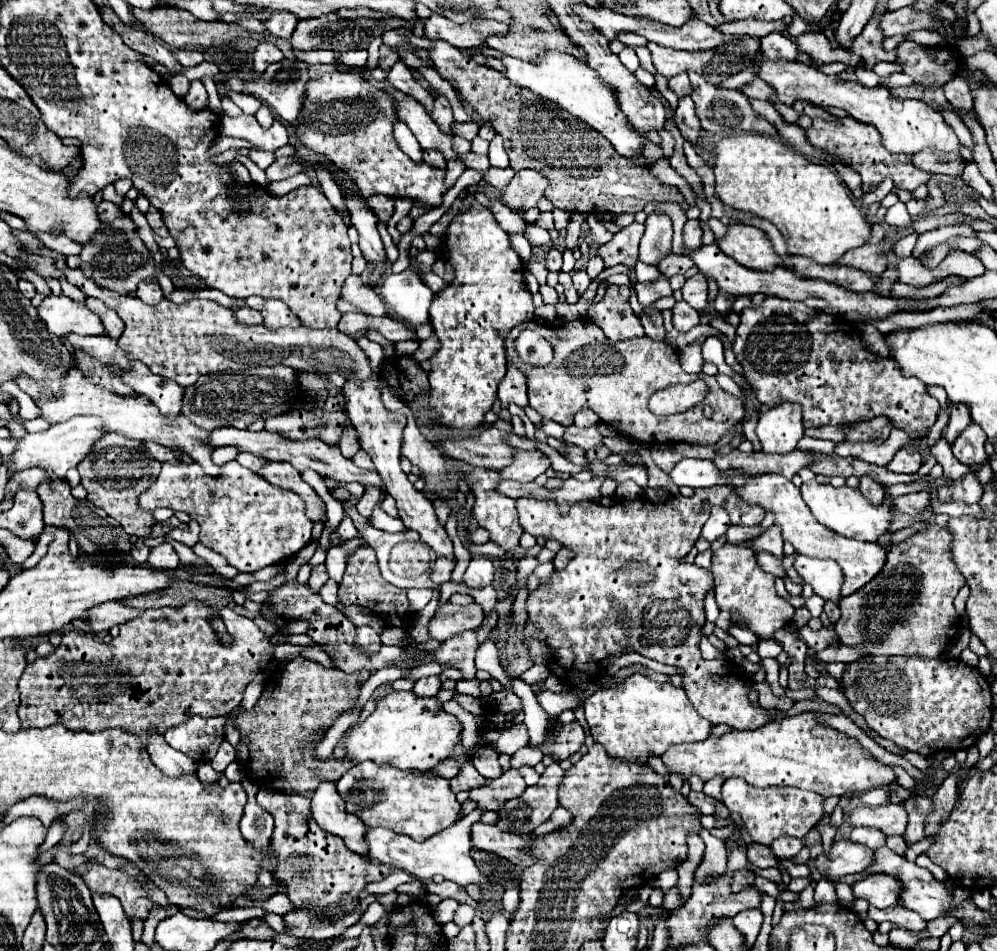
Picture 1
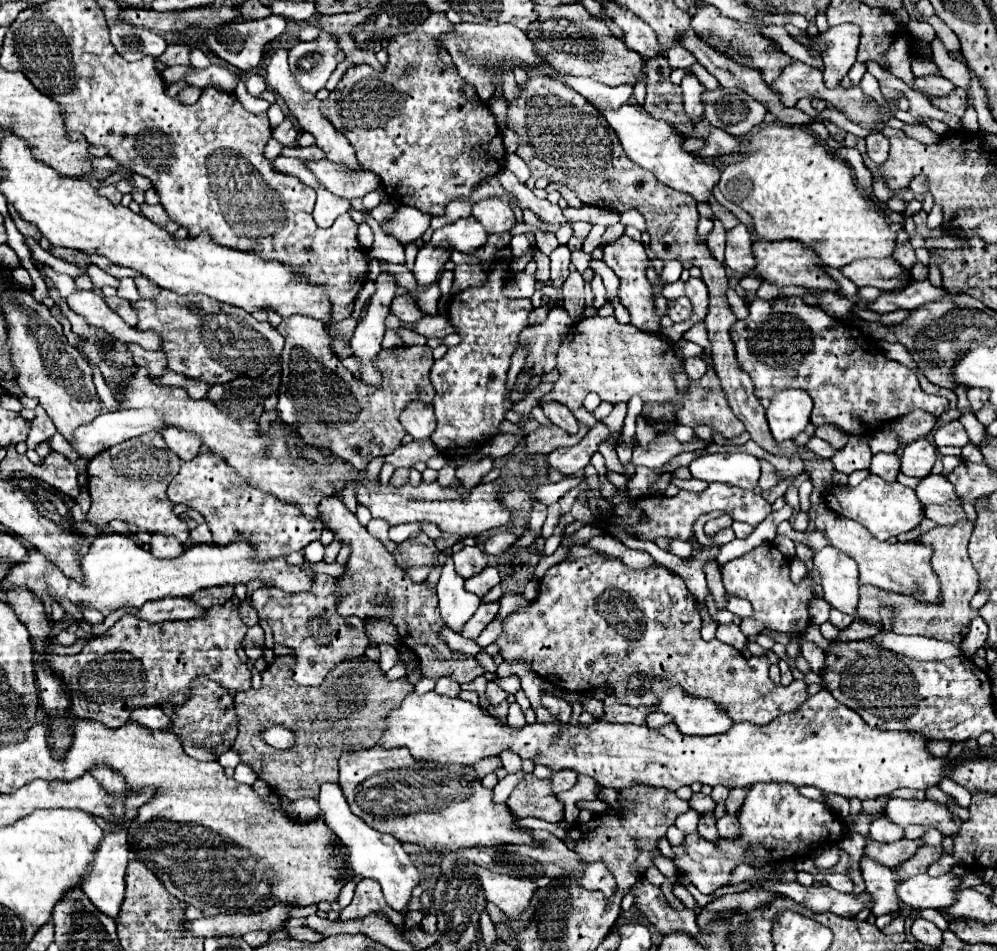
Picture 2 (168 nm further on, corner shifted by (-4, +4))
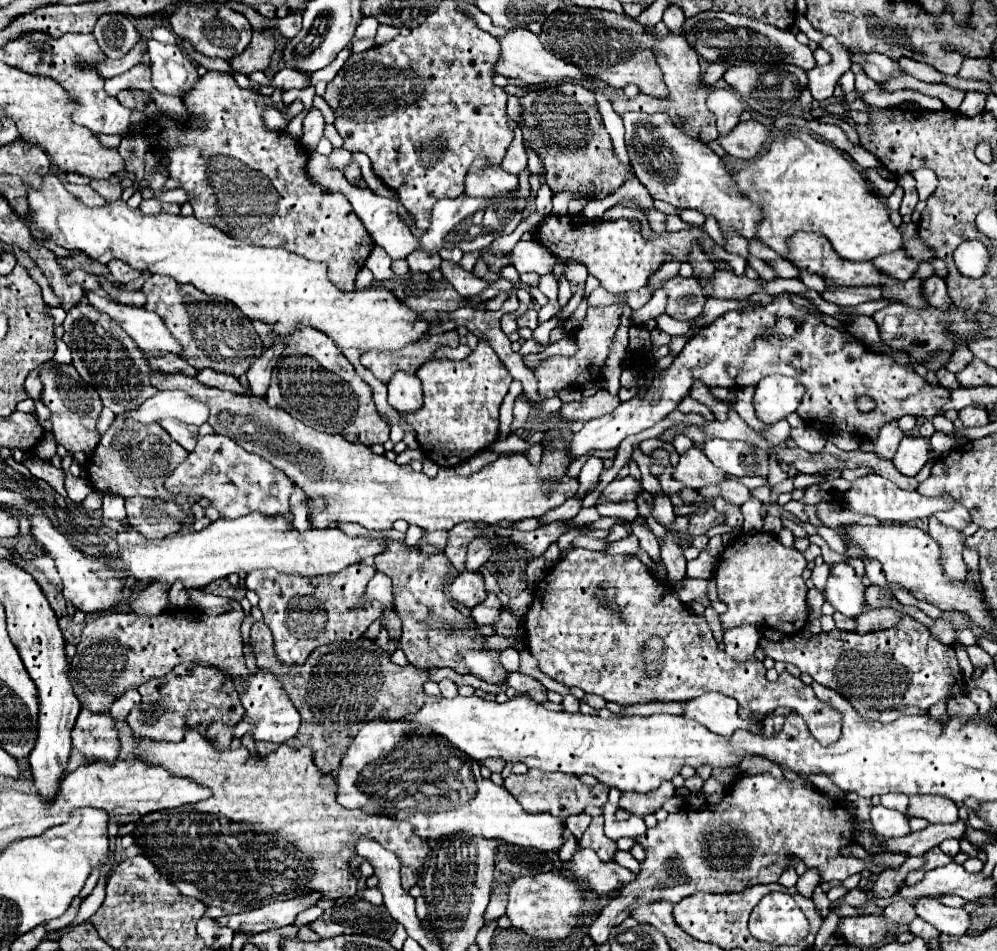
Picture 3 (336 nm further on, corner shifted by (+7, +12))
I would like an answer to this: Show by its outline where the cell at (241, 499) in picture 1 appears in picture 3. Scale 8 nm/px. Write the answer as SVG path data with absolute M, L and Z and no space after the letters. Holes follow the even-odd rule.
M221 434L199 436L195 452L191 452L187 460L175 468L173 476L165 480L165 488L173 494L193 492L205 496L225 518L239 518L257 510L267 516L285 514L291 518L289 496L293 492L293 482L261 456L245 452L237 442ZM211 466L217 466L219 474L213 474Z

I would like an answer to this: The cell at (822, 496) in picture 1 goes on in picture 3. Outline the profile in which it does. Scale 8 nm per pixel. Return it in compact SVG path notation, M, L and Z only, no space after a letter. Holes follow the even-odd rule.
M867 474L867 476L861 476L861 478L853 480L853 488L849 492L845 492L845 508L853 510L853 512L859 512L859 514L875 516L881 522L891 520L891 522L901 522L903 524L903 522L911 522L911 520L917 520L917 518L929 518L935 512L949 510L951 506L953 506L953 498L943 498L943 496L927 498L927 496L921 496L919 492L915 492L915 490L907 492L907 490L901 490L891 480L881 478L877 474Z

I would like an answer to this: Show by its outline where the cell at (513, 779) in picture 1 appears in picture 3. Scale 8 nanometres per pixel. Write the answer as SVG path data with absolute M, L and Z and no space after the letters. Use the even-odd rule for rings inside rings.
M529 770L527 774L521 774L521 776L509 774L505 778L503 786L507 788L507 792L511 792L517 798L517 802L527 812L551 812L553 816L559 816L559 818L581 814L587 806L603 806L607 802L607 794L609 794L607 784L587 786L573 774L537 772L537 770Z

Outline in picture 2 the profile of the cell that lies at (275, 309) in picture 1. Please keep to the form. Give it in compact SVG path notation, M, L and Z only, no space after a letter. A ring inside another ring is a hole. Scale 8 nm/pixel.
M292 314L282 318L280 326L276 328L284 338L284 352L282 352L282 384L280 384L280 398L278 398L278 418L284 424L292 424L298 428L304 442L330 450L332 454L344 458L358 470L364 470L366 464L376 458L390 454L394 448L400 446L404 438L404 428L398 424L398 416L410 402L424 402L432 404L434 400L434 386L430 382L430 368L434 364L432 350L428 346L398 346L388 350L388 386L384 388L368 388L360 384L338 360L336 354L328 352L328 336L324 336L324 324L316 318L308 318L302 314Z

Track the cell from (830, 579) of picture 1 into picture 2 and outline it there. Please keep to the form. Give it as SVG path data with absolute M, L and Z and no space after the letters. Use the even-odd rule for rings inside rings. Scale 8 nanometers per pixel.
M826 546L814 556L814 568L820 574L820 584L824 588L824 600L844 612L854 616L858 604L858 568L856 562L844 556L840 550Z

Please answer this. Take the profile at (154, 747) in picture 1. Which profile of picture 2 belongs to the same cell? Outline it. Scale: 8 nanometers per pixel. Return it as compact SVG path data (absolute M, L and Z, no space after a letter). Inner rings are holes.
M156 706L156 708L138 708L138 712L132 714L130 720L136 722L136 724L140 724L142 728L152 730L152 732L156 732L156 730L170 732L170 728L172 728L170 718L162 712L160 706Z

